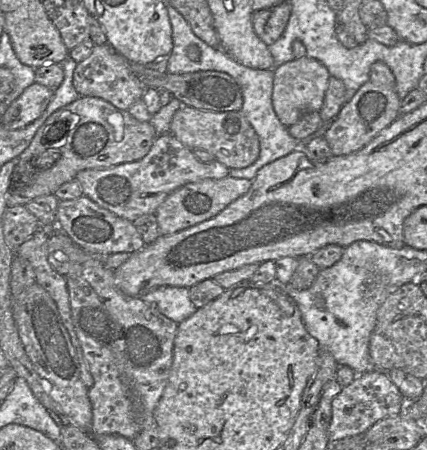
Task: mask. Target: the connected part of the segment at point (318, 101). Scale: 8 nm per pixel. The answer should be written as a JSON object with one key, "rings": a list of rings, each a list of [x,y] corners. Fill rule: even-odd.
{"rings":[[[308,56],[295,58],[275,67],[273,74],[272,105],[279,121],[285,127],[295,124],[306,113],[319,112],[330,78],[327,68],[322,63]]]}

